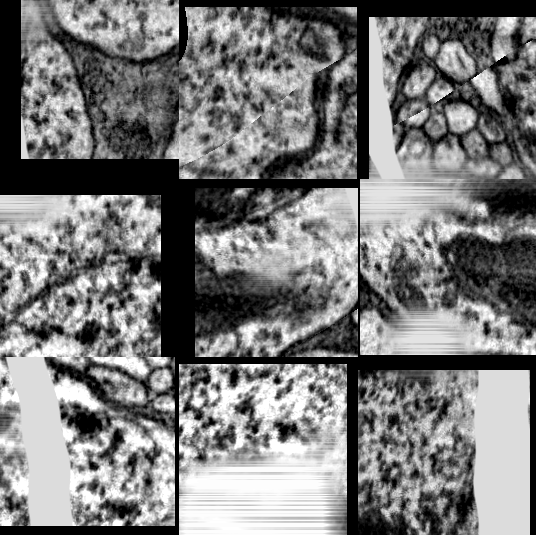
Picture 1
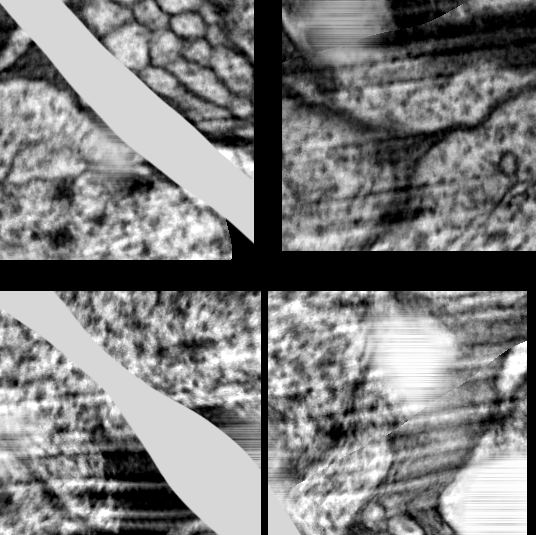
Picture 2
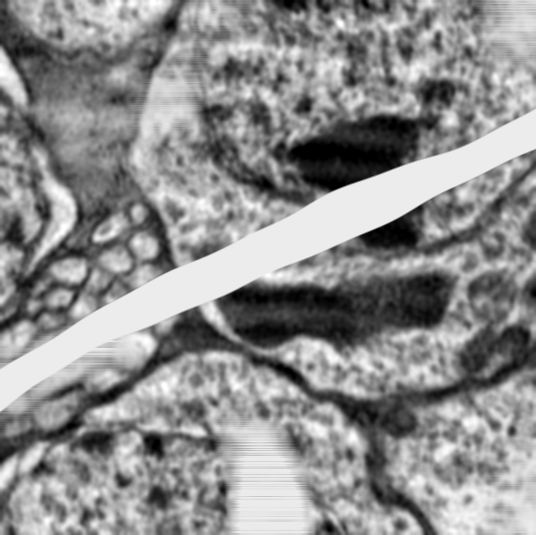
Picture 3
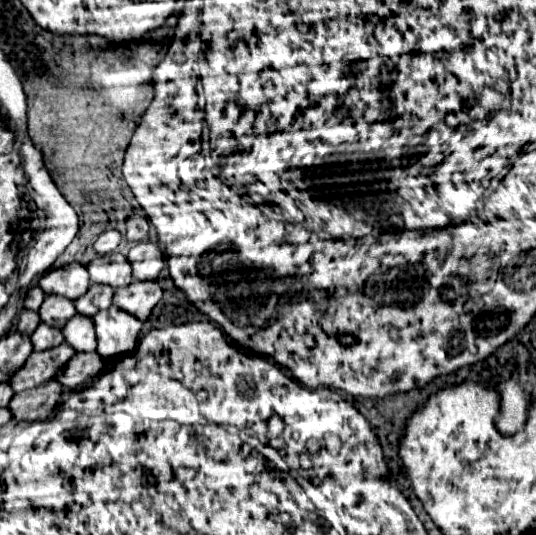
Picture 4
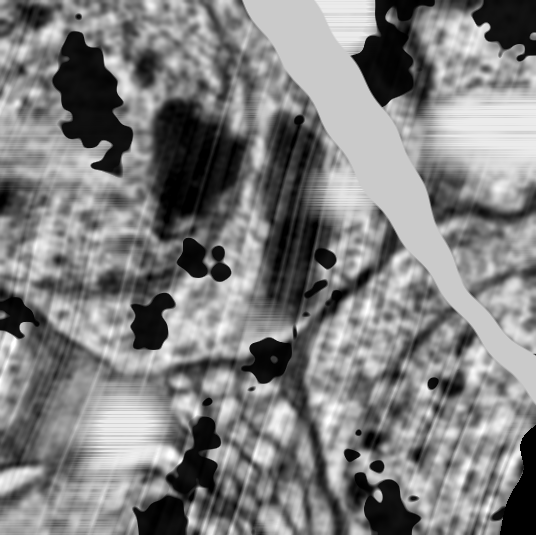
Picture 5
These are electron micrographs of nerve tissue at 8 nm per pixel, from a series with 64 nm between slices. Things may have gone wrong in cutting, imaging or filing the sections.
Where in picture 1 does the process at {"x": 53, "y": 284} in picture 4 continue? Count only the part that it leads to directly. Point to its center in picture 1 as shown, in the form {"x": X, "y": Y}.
{"x": 461, "y": 117}

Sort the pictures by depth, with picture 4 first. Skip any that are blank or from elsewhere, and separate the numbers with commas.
4, 2, 3, 5, 1

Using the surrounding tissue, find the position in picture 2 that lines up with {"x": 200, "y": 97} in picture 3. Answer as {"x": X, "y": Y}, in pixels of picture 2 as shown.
{"x": 362, "y": 365}

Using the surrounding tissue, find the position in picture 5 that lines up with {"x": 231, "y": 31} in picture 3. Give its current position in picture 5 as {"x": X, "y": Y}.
{"x": 26, "y": 251}

